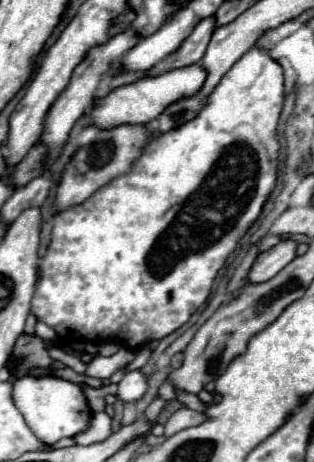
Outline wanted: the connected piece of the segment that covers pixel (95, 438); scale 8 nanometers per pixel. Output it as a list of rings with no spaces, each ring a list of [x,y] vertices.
[[[95,413],[89,423],[89,429],[79,433],[75,437],[75,443],[77,445],[91,445],[91,443],[99,443],[99,441],[107,439],[109,435],[111,435],[111,417],[107,413]]]

